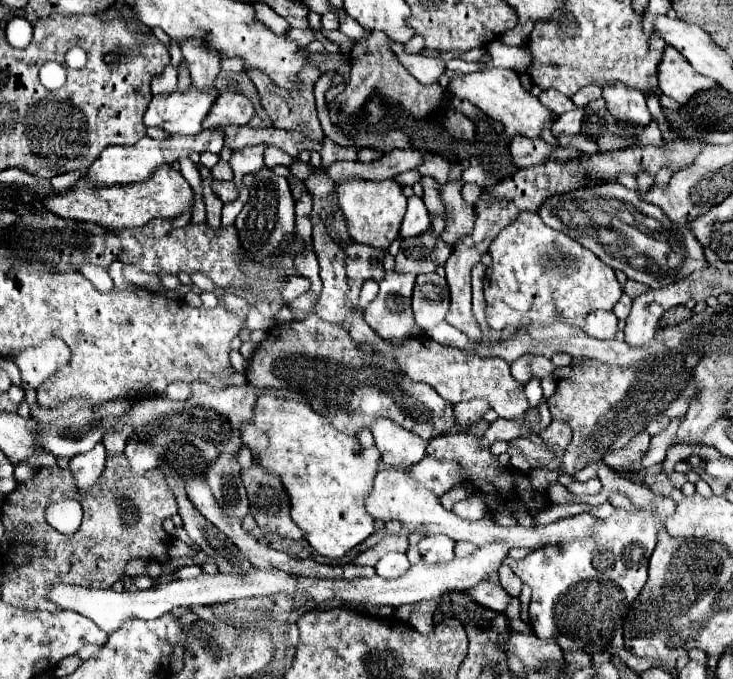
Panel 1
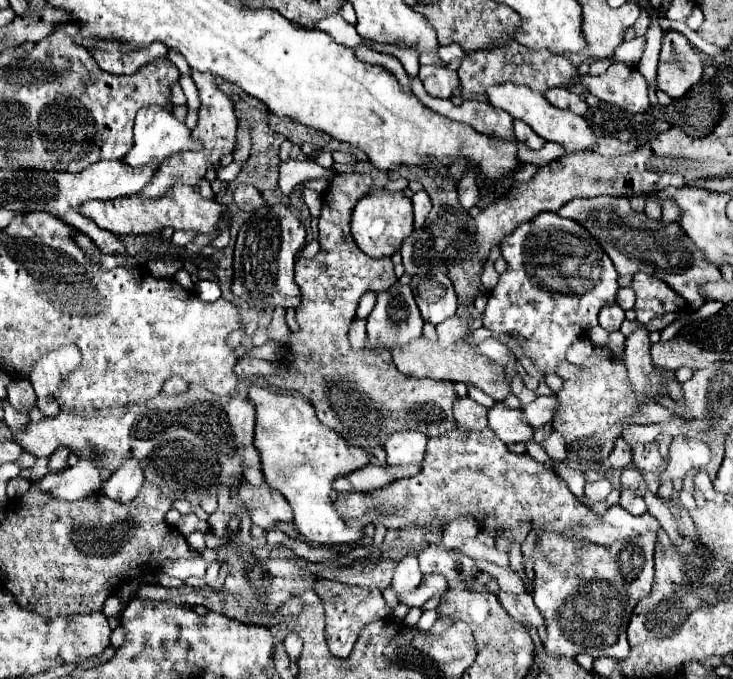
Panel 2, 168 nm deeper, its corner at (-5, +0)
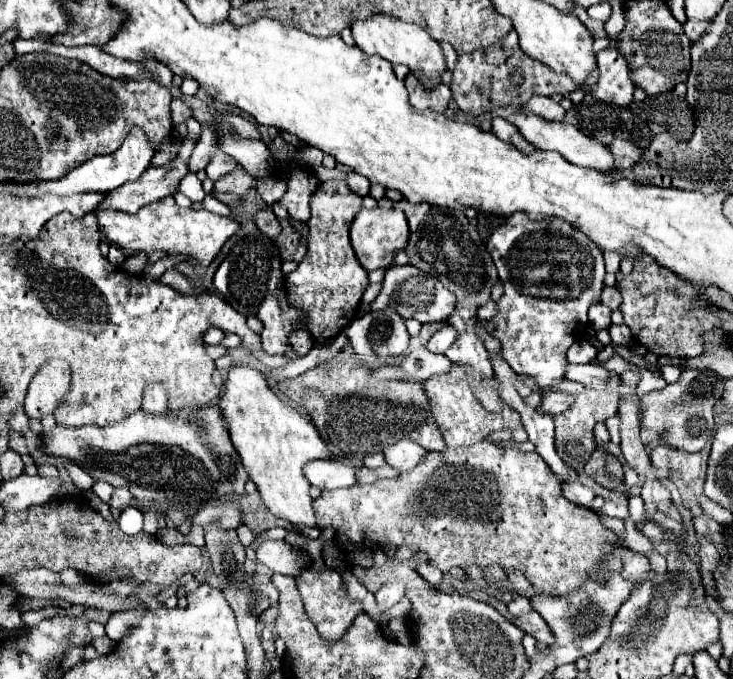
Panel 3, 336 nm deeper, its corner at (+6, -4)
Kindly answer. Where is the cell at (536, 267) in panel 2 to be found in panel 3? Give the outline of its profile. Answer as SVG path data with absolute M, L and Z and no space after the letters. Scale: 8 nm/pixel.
M513 213L487 241L487 251L499 271L499 279L505 287L503 297L497 301L497 315L489 319L495 337L501 343L501 355L519 377L531 377L539 387L551 387L563 379L567 349L583 337L587 327L587 309L599 303L603 291L605 263L603 251L577 227L565 219L529 219L525 213Z

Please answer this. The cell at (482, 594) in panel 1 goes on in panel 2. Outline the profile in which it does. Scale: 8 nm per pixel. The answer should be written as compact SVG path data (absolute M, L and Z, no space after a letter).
M498 593L498 599L502 607L508 611L512 619L516 619L522 625L534 625L534 627L544 627L544 617L538 611L538 607L532 601L530 593L522 595L510 595L510 593Z

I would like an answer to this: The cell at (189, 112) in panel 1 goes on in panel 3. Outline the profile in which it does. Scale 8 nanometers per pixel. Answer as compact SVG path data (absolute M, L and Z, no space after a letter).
M133 127L131 133L127 135L127 139L123 141L123 145L113 153L113 155L103 155L103 157L93 157L87 163L83 163L81 167L69 171L69 175L65 175L59 181L33 181L29 183L21 193L23 195L39 195L45 191L53 191L59 195L73 195L73 193L85 193L85 191L113 191L129 181L135 181L143 175L143 171L151 165L151 159L155 155L155 149L151 147L151 139L143 133L143 129Z

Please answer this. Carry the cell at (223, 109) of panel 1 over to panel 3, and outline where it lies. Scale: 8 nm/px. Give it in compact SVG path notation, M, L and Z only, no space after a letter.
M237 165L231 173L227 173L221 179L215 181L215 193L235 193L235 195L243 195L253 185L255 185L255 179L249 177L247 171L241 165Z

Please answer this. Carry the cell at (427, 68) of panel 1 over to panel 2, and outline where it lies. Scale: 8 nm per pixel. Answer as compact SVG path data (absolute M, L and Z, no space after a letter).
M422 65L420 67L420 79L432 97L440 99L450 99L454 89L460 87L456 71L448 71L446 67L436 67L436 65Z

